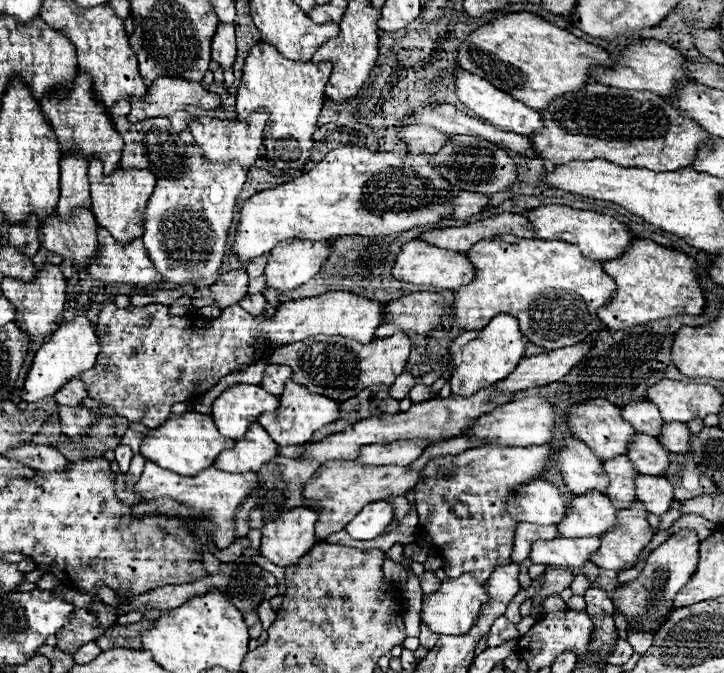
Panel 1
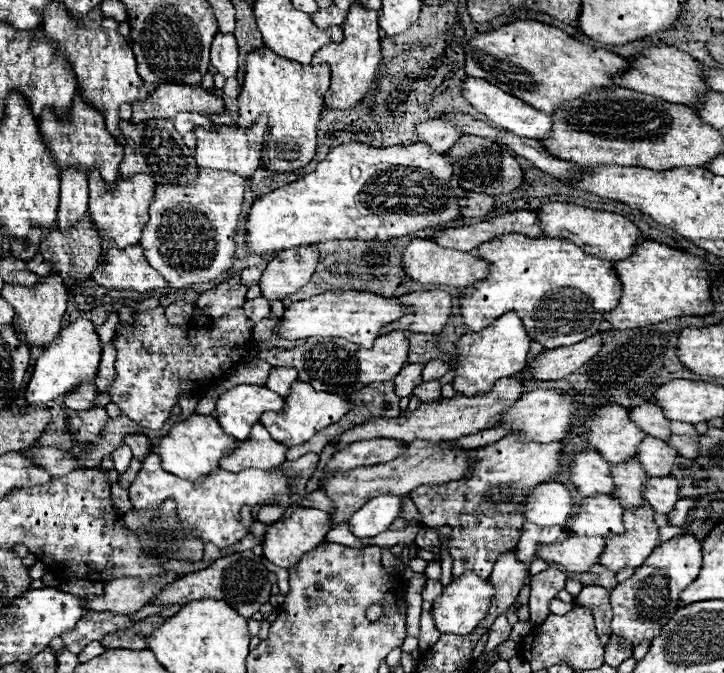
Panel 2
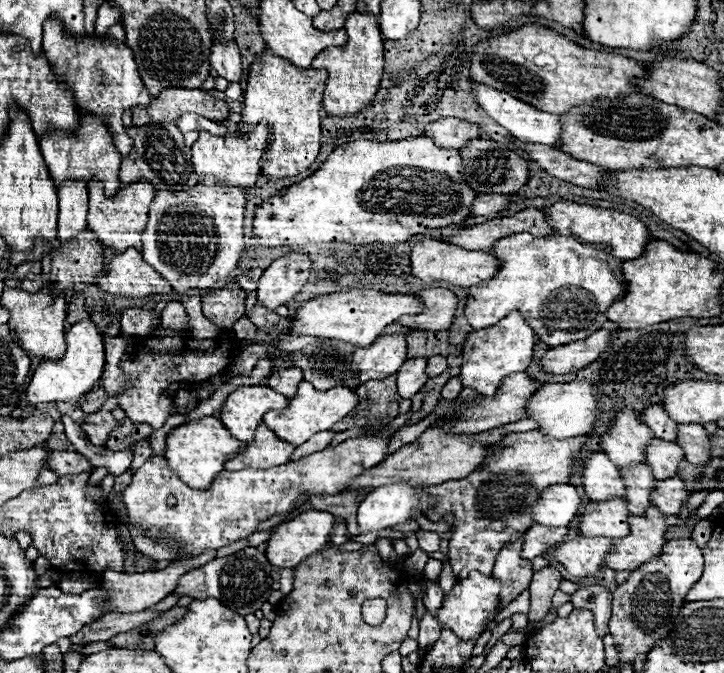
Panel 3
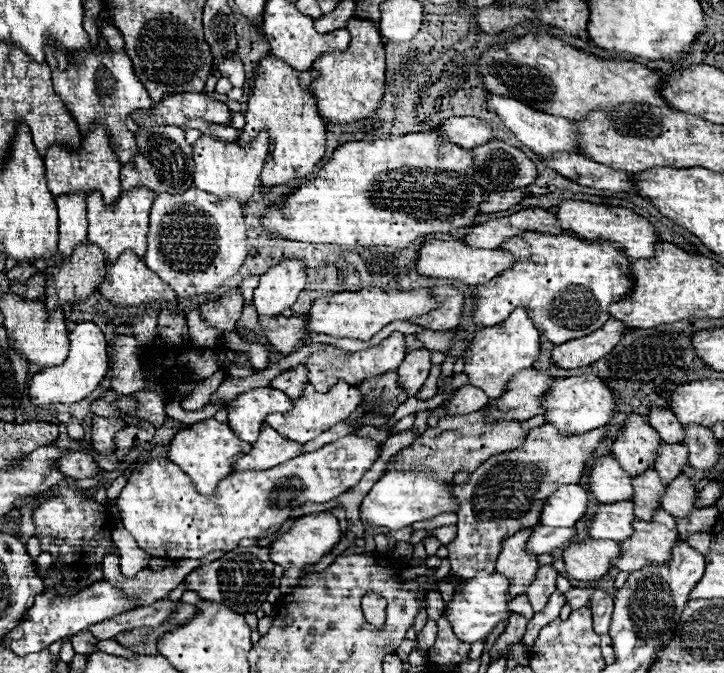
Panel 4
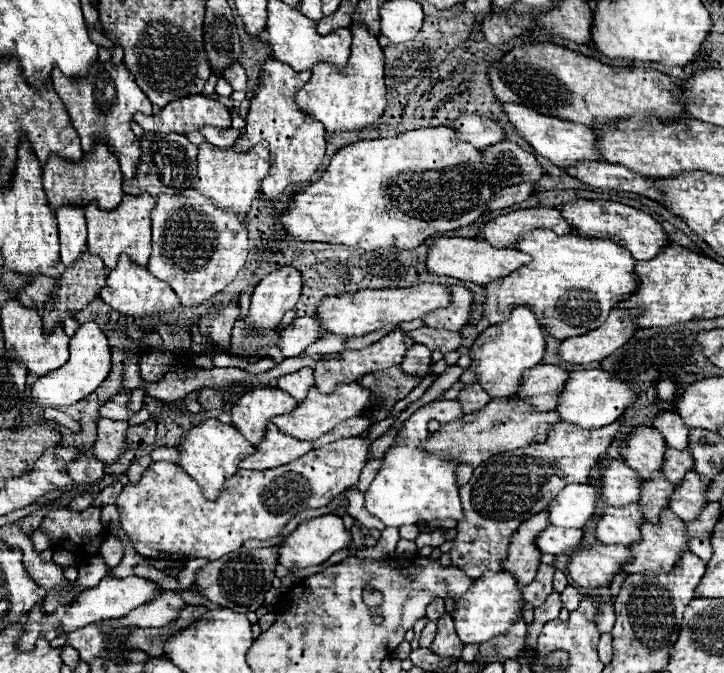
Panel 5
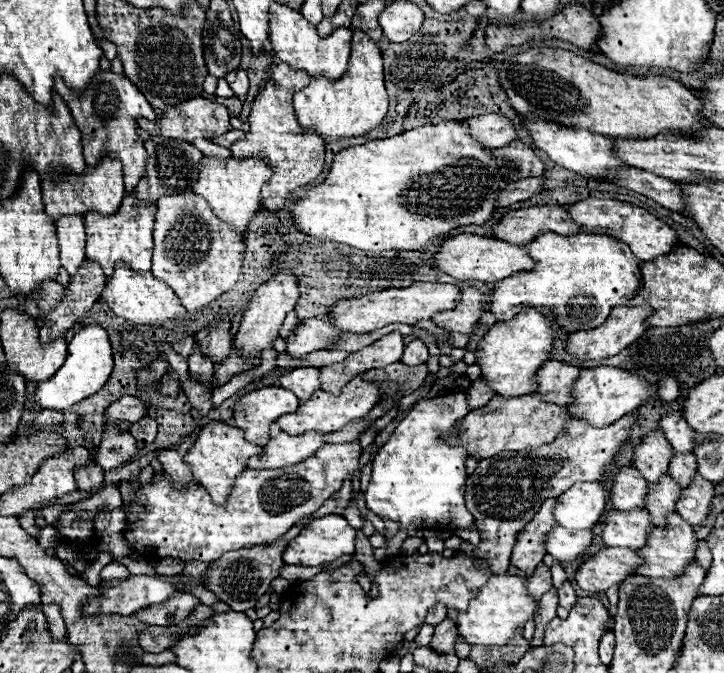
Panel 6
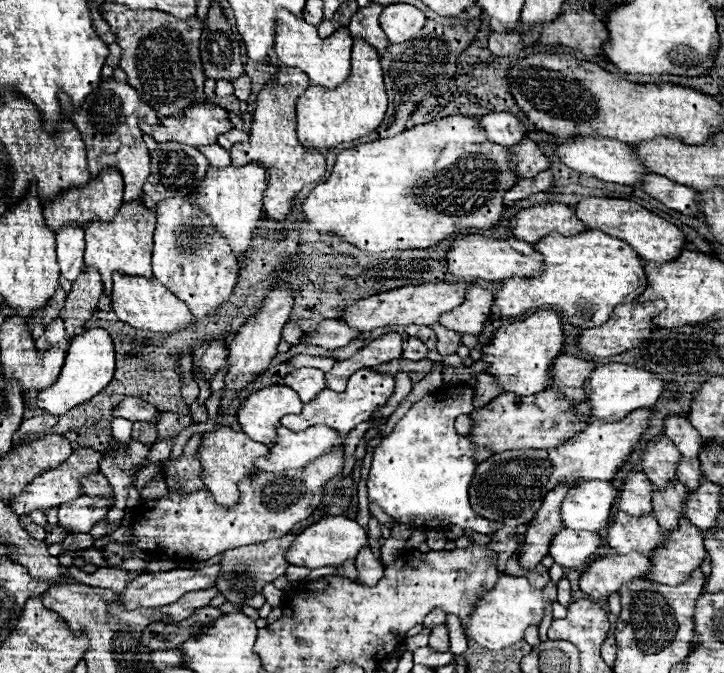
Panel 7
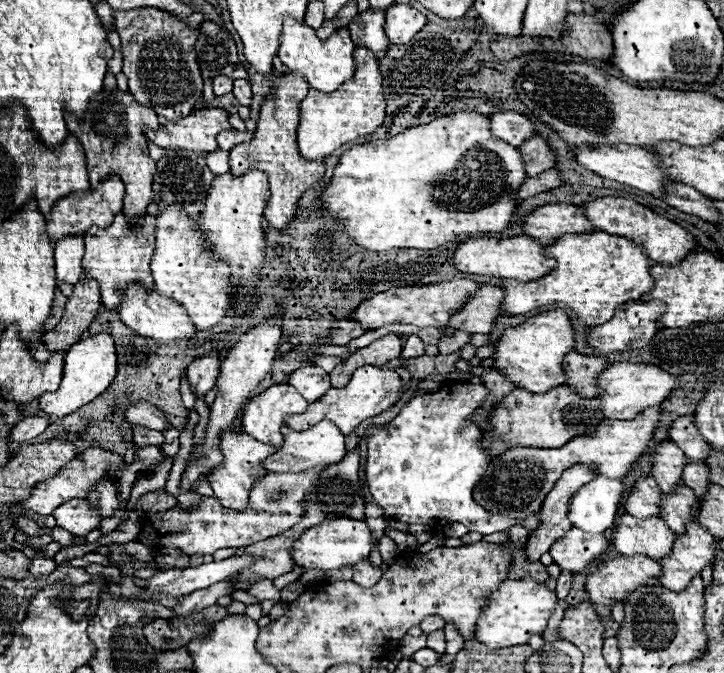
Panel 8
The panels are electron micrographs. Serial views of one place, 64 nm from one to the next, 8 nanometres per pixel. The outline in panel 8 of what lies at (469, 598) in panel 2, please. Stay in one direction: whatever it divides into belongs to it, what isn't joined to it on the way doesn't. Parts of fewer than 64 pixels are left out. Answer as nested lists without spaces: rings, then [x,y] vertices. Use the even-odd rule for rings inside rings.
[[[506,578],[496,590],[486,610],[482,612],[482,620],[476,626],[476,640],[488,644],[488,648],[506,648],[506,646],[520,646],[528,644],[532,634],[542,634],[546,630],[548,618],[552,616],[554,608],[560,606],[562,600],[556,596],[554,590],[548,590],[546,584],[538,584],[532,578],[510,580]]]

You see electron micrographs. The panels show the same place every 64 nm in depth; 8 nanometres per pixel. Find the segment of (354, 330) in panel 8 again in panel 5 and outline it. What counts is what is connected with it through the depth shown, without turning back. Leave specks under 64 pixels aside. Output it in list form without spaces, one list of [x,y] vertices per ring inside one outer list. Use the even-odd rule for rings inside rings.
[[[296,318],[282,334],[280,334],[280,350],[284,354],[284,358],[292,358],[292,356],[300,356],[306,352],[308,346],[312,346],[314,342],[320,340],[320,336],[324,336],[324,328],[320,326],[318,318]]]

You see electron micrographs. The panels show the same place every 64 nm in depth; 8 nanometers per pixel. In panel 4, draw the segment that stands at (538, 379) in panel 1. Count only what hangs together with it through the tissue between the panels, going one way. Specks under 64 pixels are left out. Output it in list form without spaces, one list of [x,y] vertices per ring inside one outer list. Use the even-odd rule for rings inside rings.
[[[610,318],[602,328],[594,330],[588,336],[574,338],[574,340],[554,346],[552,362],[558,368],[588,366],[588,364],[604,358],[608,352],[612,352],[612,348],[616,348],[618,342],[622,340],[624,332],[628,332],[626,324],[616,318]]]

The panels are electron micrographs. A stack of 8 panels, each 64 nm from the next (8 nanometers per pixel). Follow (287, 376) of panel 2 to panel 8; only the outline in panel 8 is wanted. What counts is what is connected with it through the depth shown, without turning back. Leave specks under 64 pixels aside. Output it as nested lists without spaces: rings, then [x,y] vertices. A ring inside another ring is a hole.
[[[304,366],[292,372],[288,376],[288,384],[294,386],[308,402],[316,402],[332,388],[328,372],[324,372],[320,366]]]

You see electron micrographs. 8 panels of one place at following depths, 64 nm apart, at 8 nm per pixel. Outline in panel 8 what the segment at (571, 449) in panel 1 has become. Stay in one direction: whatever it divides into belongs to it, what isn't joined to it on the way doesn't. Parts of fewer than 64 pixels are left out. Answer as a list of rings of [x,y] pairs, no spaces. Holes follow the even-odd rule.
[[[648,476],[648,478],[640,478],[634,484],[632,492],[624,502],[624,508],[634,518],[646,520],[652,516],[660,516],[660,500],[662,500],[662,492],[658,488],[658,482]]]

